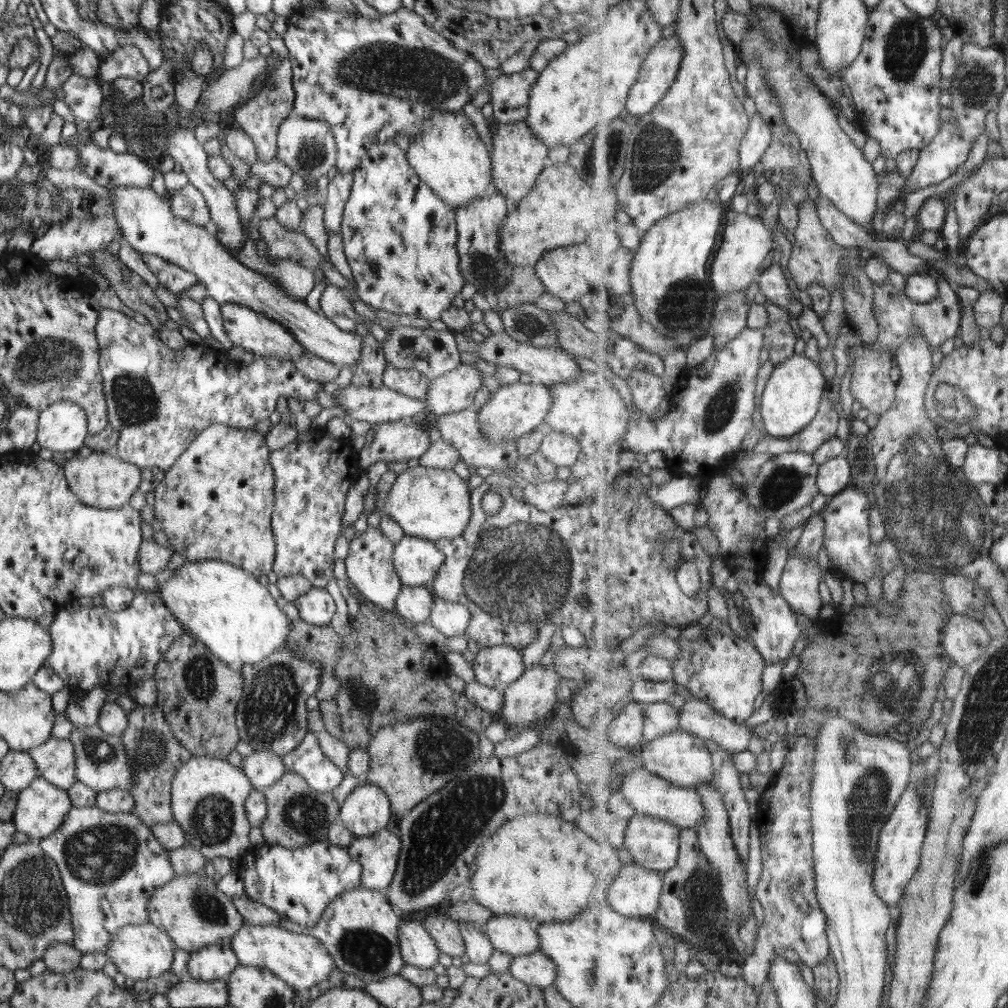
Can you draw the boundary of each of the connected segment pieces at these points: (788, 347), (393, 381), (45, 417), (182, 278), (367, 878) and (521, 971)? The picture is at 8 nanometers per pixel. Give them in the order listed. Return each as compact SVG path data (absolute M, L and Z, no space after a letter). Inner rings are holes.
M765 300L771 314L771 324L765 328L771 361L778 366L796 354L798 336L792 333L790 318L792 313L783 306Z
M387 363L387 367L383 372L384 386L400 392L404 396L416 398L416 400L425 399L429 389L429 381L430 379L419 370L396 368L390 363Z
M56 402L39 414L37 442L53 453L79 451L89 437L84 410L74 402Z
M140 254L146 266L156 275L160 285L173 294L178 294L196 283L200 283L195 274L156 255Z
M384 828L369 837L355 837L347 849L362 865L361 886L387 892L398 866L401 840Z
M540 951L514 957L508 970L528 986L552 986L557 977L557 966Z

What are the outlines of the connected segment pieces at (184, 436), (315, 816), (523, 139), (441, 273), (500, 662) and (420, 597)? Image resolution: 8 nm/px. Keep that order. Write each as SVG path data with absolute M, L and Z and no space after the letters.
M102 309L95 326L108 423L118 432L114 453L124 462L138 468L166 472L196 437L211 425L255 430L260 421L269 418L277 410L280 396L304 403L316 400L316 392L323 390L323 383L307 379L292 361L256 356L248 364L234 364L228 358L208 350L206 346L171 349L161 341L159 331L149 322L136 322L127 314L112 309Z
M285 772L280 780L265 790L267 817L261 824L266 844L291 849L327 840L328 827L339 819L340 806L332 793L316 792L298 773Z
M526 120L498 124L492 139L492 185L505 196L508 212L515 212L518 207L517 201L530 194L535 180L545 168L544 158L549 156L549 148L530 130Z
M390 140L372 145L353 173L341 222L343 248L362 302L394 316L408 314L438 320L465 285L457 253L455 210L446 204L410 166L407 154Z
M511 646L484 647L472 662L475 680L485 686L505 690L525 671L523 654Z
M402 586L398 593L395 609L408 621L424 622L431 616L434 596L426 587Z

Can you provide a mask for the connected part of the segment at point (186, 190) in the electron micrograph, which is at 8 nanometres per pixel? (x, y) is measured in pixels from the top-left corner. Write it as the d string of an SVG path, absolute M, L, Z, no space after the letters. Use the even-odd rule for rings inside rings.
M189 182L184 188L169 193L167 197L170 210L178 218L192 221L197 225L210 225L211 216L204 195L192 183Z

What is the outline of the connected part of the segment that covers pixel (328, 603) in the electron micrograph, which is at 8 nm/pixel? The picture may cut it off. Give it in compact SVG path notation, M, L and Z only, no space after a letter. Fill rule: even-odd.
M312 587L298 600L294 600L299 616L308 624L316 626L330 625L336 612L336 603L325 587Z

